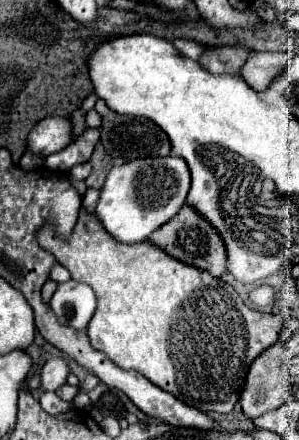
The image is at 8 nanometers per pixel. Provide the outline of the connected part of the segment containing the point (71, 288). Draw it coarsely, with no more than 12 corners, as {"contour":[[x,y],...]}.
{"contour":[[69,280],[55,290],[51,308],[59,324],[87,330],[97,296]]}

